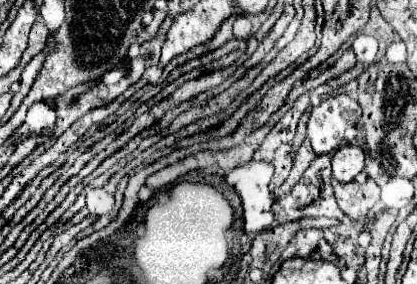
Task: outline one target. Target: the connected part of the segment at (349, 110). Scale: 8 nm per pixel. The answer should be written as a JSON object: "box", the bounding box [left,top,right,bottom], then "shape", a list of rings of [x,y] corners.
{"box":[308,95,362,155],"shape":[[[348,95],[324,99],[312,109],[308,119],[308,139],[318,155],[338,149],[344,141],[344,131],[354,127],[362,117],[362,107]]]}

